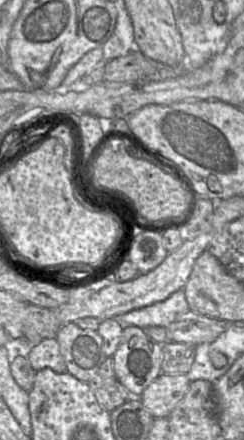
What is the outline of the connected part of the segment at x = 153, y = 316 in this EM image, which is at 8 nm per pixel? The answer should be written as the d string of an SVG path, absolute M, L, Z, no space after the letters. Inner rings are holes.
M183 289L174 292L166 300L154 303L150 306L133 310L114 317L123 329L126 326L137 326L145 329L150 326L166 328L172 323L177 315L189 311Z

